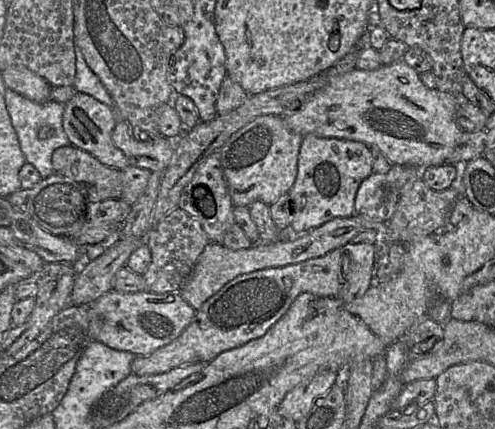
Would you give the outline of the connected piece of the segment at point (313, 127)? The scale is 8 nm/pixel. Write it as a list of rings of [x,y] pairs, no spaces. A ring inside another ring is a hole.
[[[401,59],[375,70],[355,68],[332,78],[303,108],[284,117],[284,121],[302,136],[314,134],[362,142],[378,148],[393,165],[424,169],[445,164],[454,150],[462,132],[456,123],[459,99],[426,87],[419,73]]]

